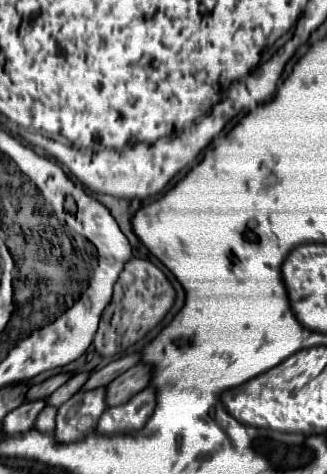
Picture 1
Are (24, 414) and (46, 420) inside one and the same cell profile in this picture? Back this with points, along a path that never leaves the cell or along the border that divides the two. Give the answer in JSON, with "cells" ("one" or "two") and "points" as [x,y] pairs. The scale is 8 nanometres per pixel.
{"cells":"two","points":[[34,428],[39,413],[41,413],[41,411],[48,404]]}

